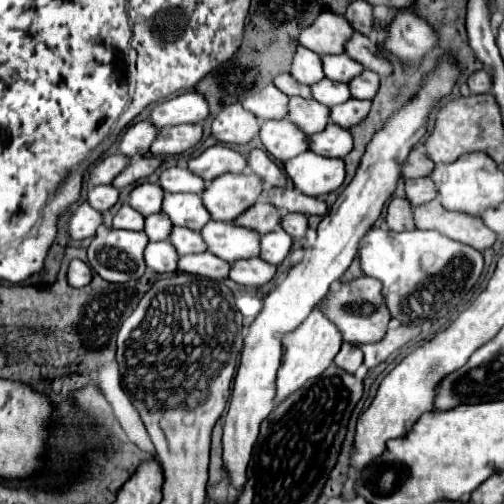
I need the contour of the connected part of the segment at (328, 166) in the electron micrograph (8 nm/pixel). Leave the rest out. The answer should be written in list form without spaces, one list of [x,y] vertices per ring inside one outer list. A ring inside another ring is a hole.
[[[307,151],[291,161],[285,161],[287,175],[301,193],[311,197],[325,197],[341,187],[345,179],[345,161],[329,159]]]

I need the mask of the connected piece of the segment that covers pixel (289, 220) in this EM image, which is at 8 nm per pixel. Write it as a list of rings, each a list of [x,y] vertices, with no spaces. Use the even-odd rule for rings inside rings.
[[[287,213],[281,217],[281,227],[291,237],[305,237],[307,233],[307,217],[301,213]]]

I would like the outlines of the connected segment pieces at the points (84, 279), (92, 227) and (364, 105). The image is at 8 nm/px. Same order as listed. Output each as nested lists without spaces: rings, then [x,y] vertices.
[[[73,259],[71,265],[69,265],[69,271],[67,271],[67,279],[69,279],[69,285],[71,287],[85,287],[91,283],[91,269],[87,263],[79,261],[79,259]]]
[[[81,203],[81,205],[77,205],[75,213],[69,219],[69,237],[73,241],[93,237],[101,223],[103,223],[103,215],[99,211],[95,211],[89,203]]]
[[[349,99],[347,103],[341,103],[331,109],[331,121],[343,129],[351,129],[367,117],[369,109],[371,109],[371,101]]]

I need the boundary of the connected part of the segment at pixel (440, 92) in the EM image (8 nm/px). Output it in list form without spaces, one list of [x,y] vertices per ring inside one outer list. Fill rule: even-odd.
[[[443,51],[437,57],[433,69],[423,77],[413,99],[401,109],[393,111],[387,117],[383,129],[379,129],[373,135],[353,181],[337,197],[333,209],[321,219],[315,243],[305,249],[303,259],[289,269],[283,283],[279,283],[263,299],[263,309],[251,323],[249,335],[245,337],[243,343],[241,363],[233,379],[229,409],[223,419],[223,461],[235,491],[239,491],[245,483],[245,469],[251,459],[259,427],[275,407],[273,403],[277,389],[275,379],[281,361],[281,341],[277,339],[277,333],[293,331],[311,313],[311,309],[329,293],[331,283],[339,281],[341,275],[347,271],[347,267],[357,255],[361,237],[373,227],[373,223],[379,219],[383,211],[383,205],[393,197],[397,183],[401,179],[401,167],[407,161],[411,149],[425,137],[433,107],[453,91],[459,75],[461,65],[457,61],[457,55],[453,51]]]

